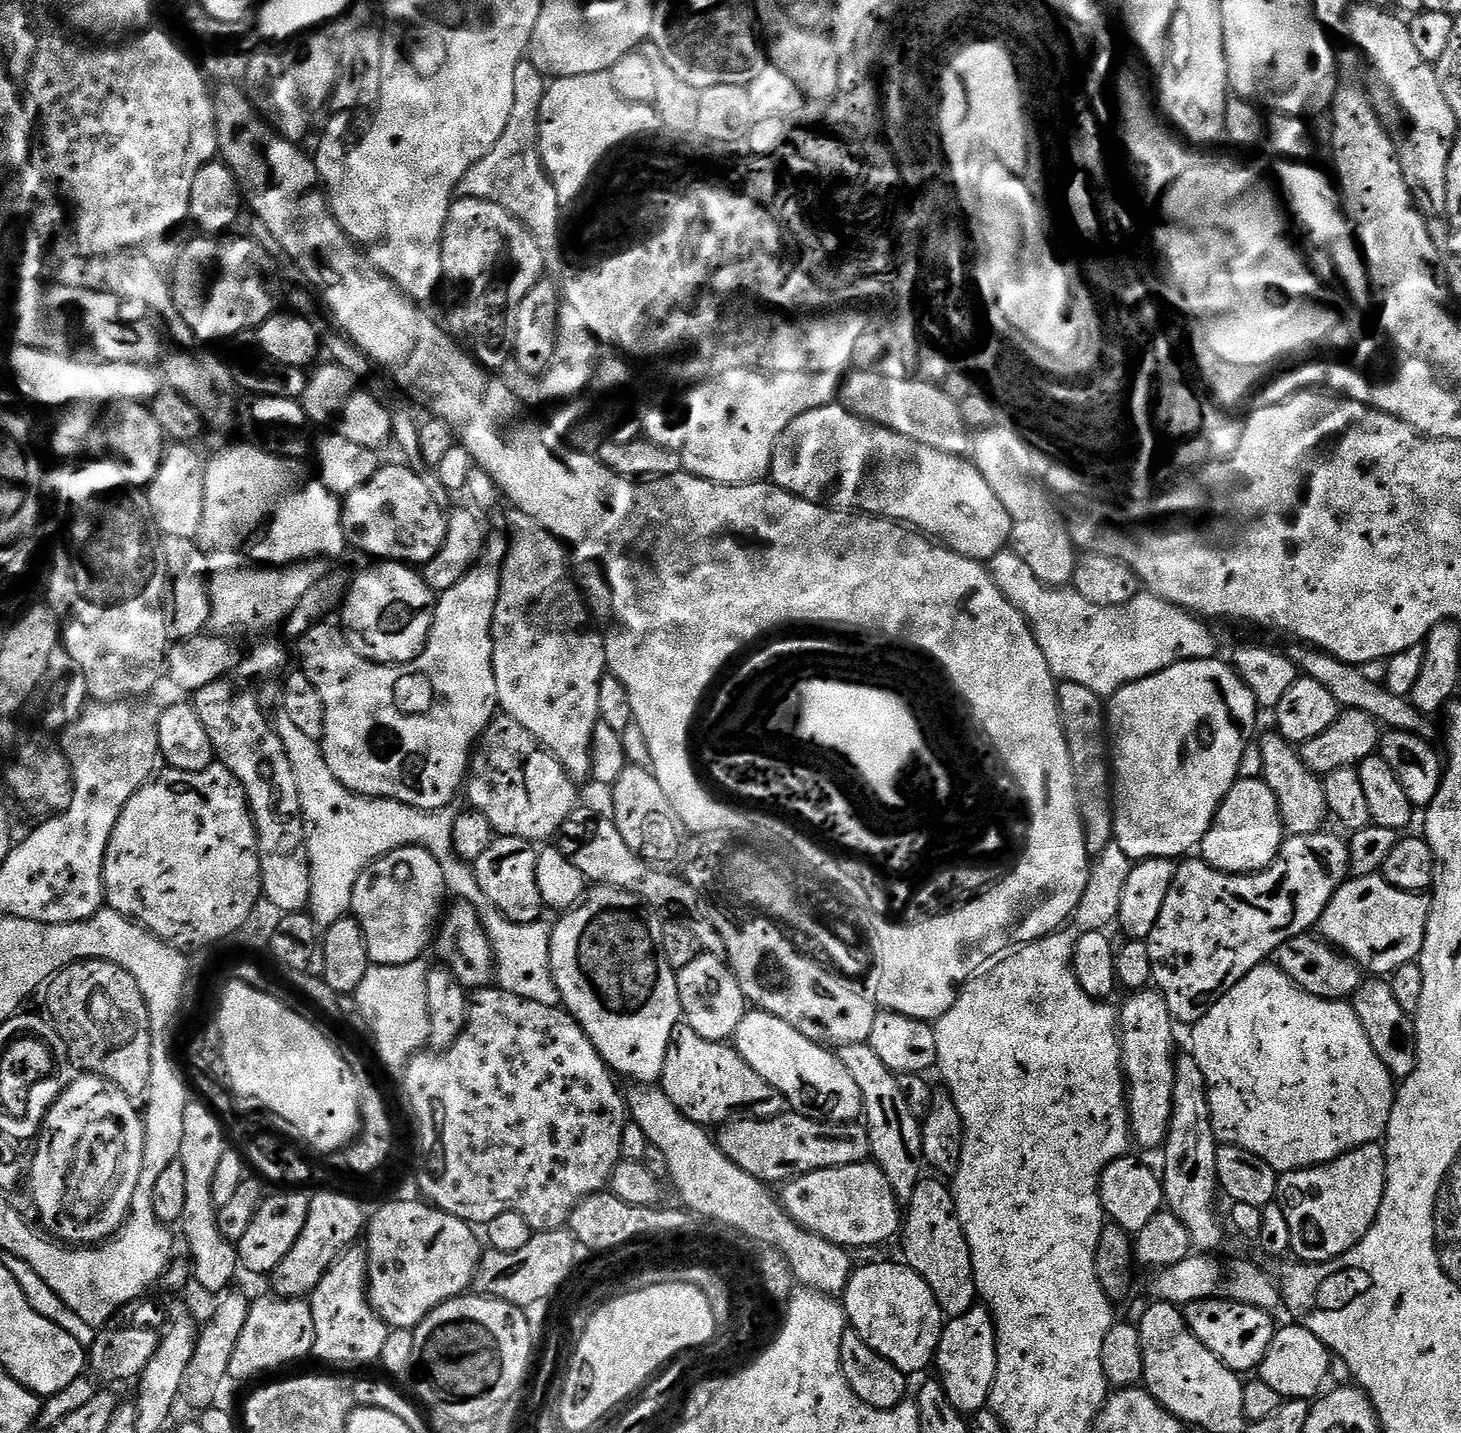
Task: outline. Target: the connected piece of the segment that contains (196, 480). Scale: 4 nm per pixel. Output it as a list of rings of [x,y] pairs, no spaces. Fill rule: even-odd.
[[[169,443],[158,466],[158,474],[146,485],[148,509],[157,533],[170,538],[190,538],[196,540],[202,526],[202,506],[206,494],[205,457],[196,453],[190,444]]]

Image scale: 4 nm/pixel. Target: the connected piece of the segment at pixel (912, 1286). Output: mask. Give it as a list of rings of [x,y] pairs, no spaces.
[[[897,1262],[897,1264],[868,1264],[865,1268],[857,1267],[847,1286],[844,1287],[842,1307],[851,1331],[857,1332],[862,1342],[870,1346],[870,1350],[882,1354],[882,1358],[886,1358],[886,1362],[890,1362],[898,1370],[913,1374],[912,1372],[924,1372],[927,1368],[933,1367],[936,1351],[944,1333],[946,1317],[934,1298],[934,1290],[930,1290],[930,1286],[926,1286],[922,1277],[907,1264]]]

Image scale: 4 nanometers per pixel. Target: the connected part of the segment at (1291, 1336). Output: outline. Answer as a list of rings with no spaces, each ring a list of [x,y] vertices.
[[[1295,1322],[1277,1327],[1274,1338],[1266,1350],[1266,1358],[1262,1358],[1258,1369],[1259,1379],[1266,1382],[1266,1386],[1278,1390],[1285,1401],[1307,1400],[1315,1401],[1321,1395],[1323,1384],[1329,1383],[1328,1371],[1332,1365],[1333,1355],[1328,1348],[1310,1330],[1306,1330]]]

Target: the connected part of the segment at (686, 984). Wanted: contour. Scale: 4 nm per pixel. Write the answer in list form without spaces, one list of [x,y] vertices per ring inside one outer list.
[[[701,954],[690,966],[676,972],[678,998],[683,1023],[707,1040],[728,1042],[735,1037],[738,1022],[742,1022],[746,1011],[746,1001],[742,986],[738,986],[736,975],[721,957]]]

